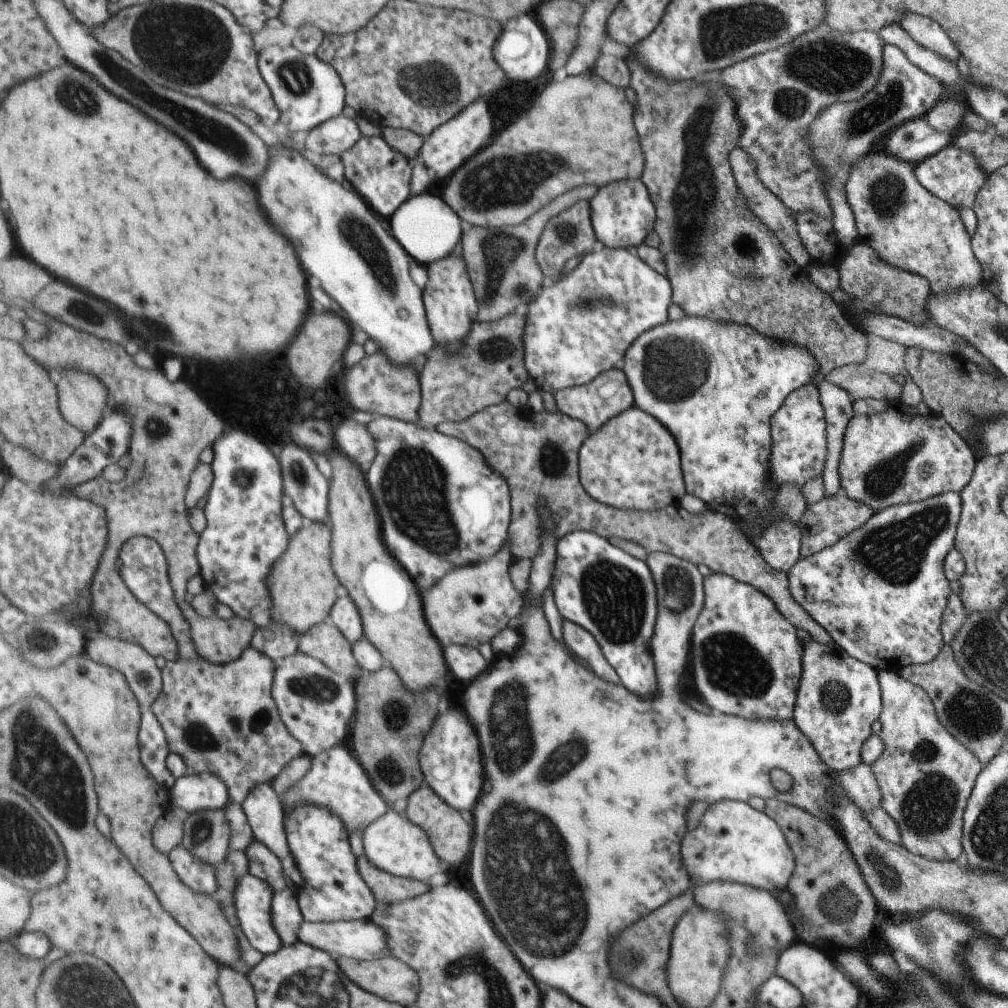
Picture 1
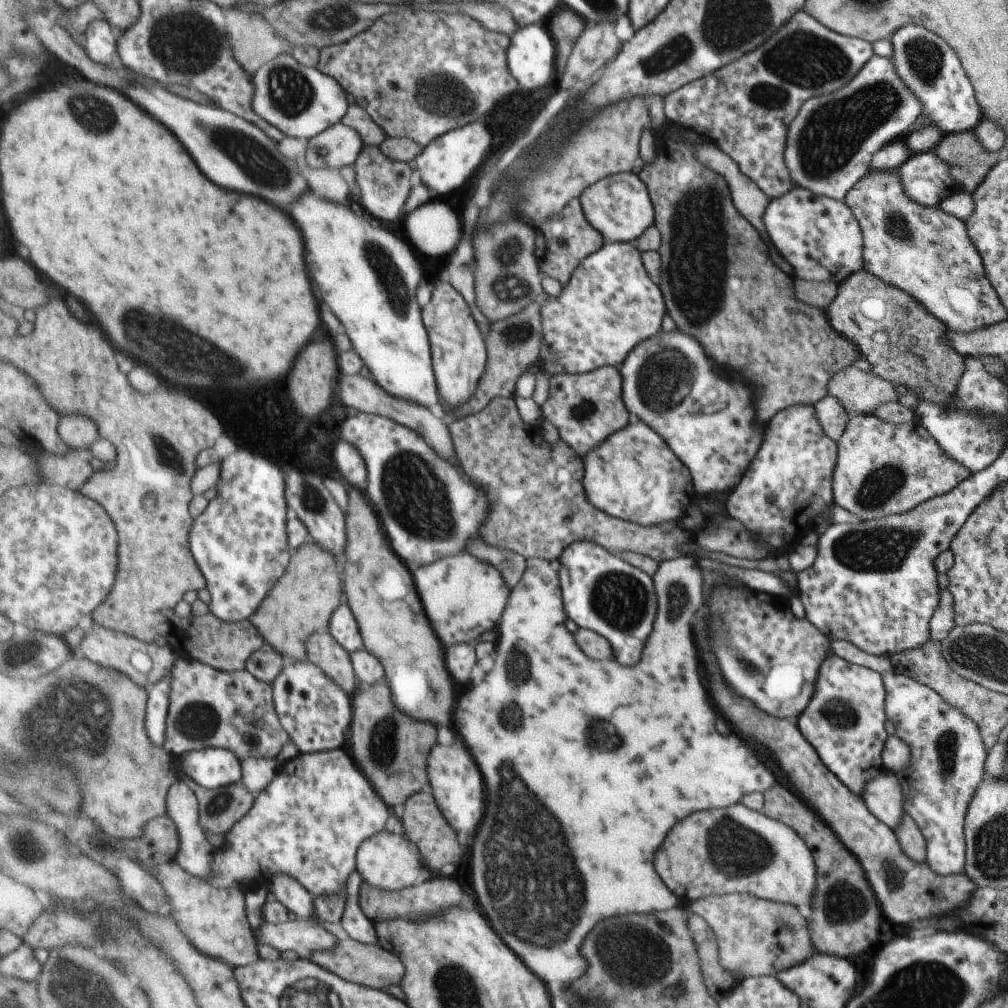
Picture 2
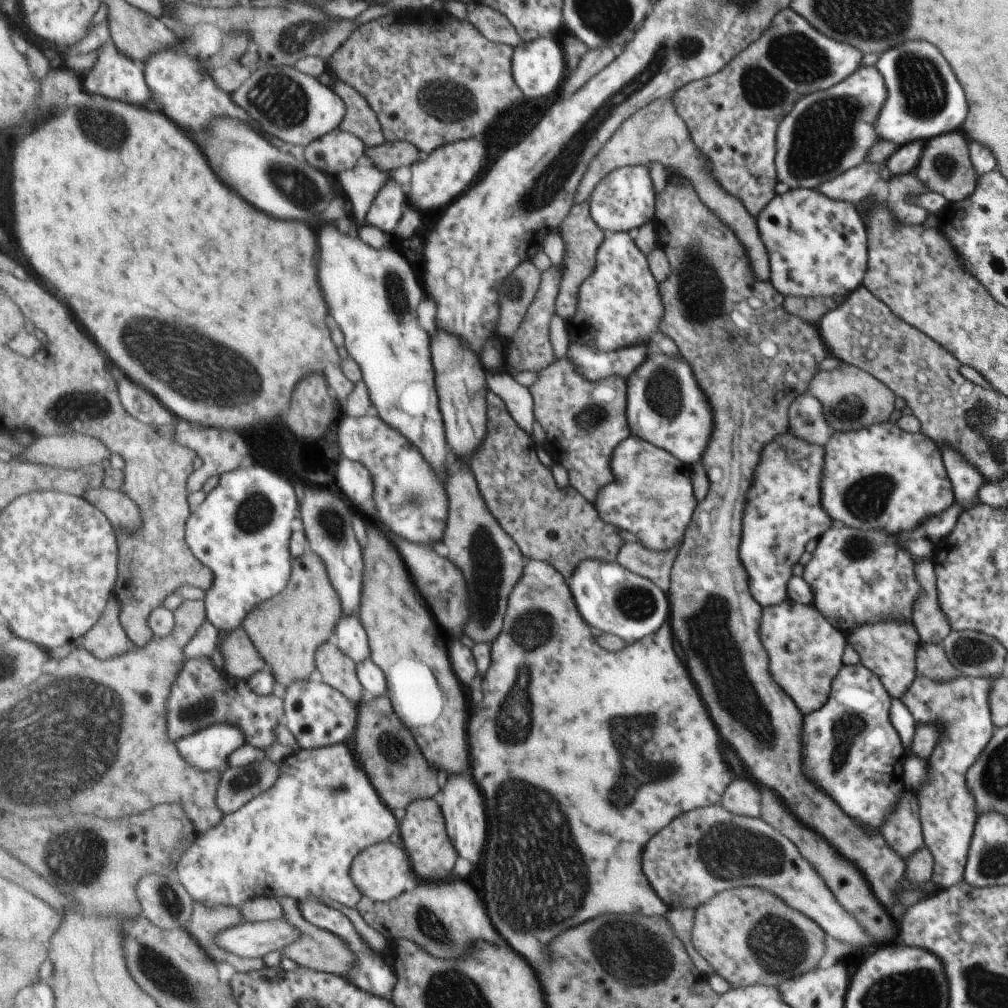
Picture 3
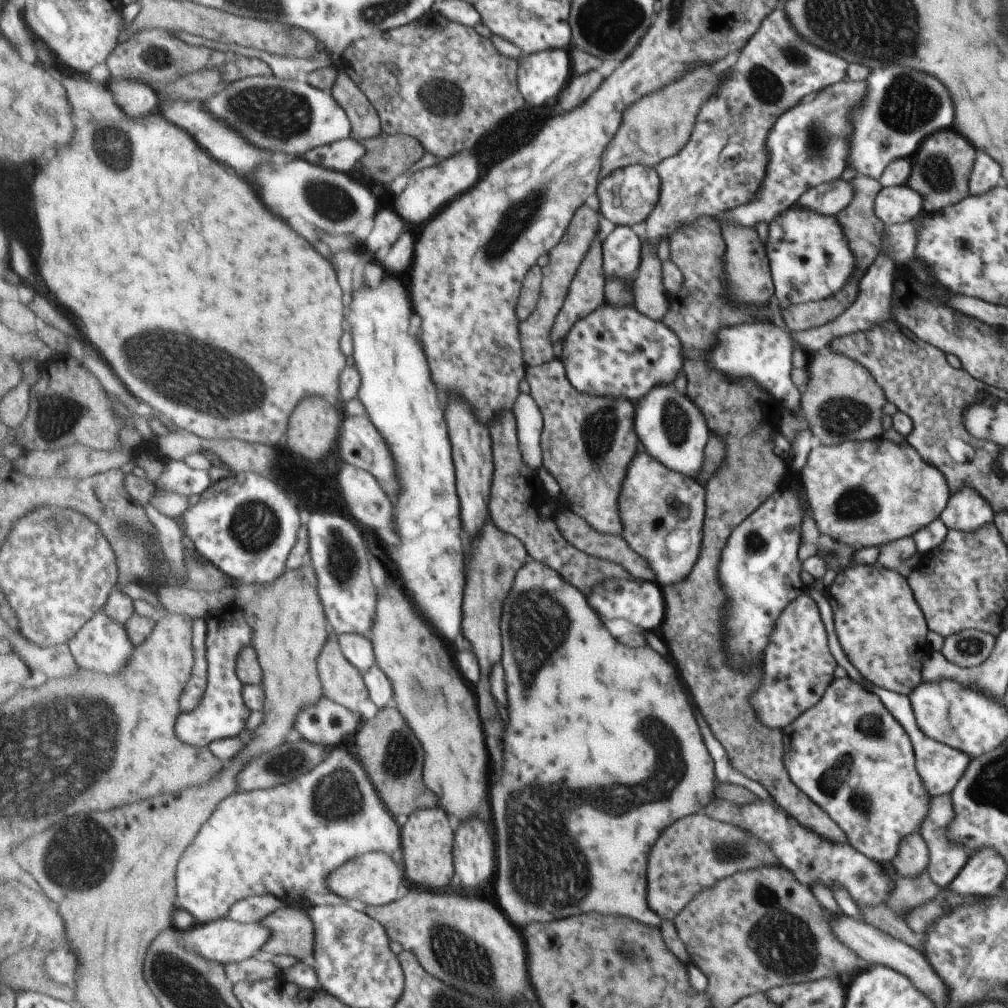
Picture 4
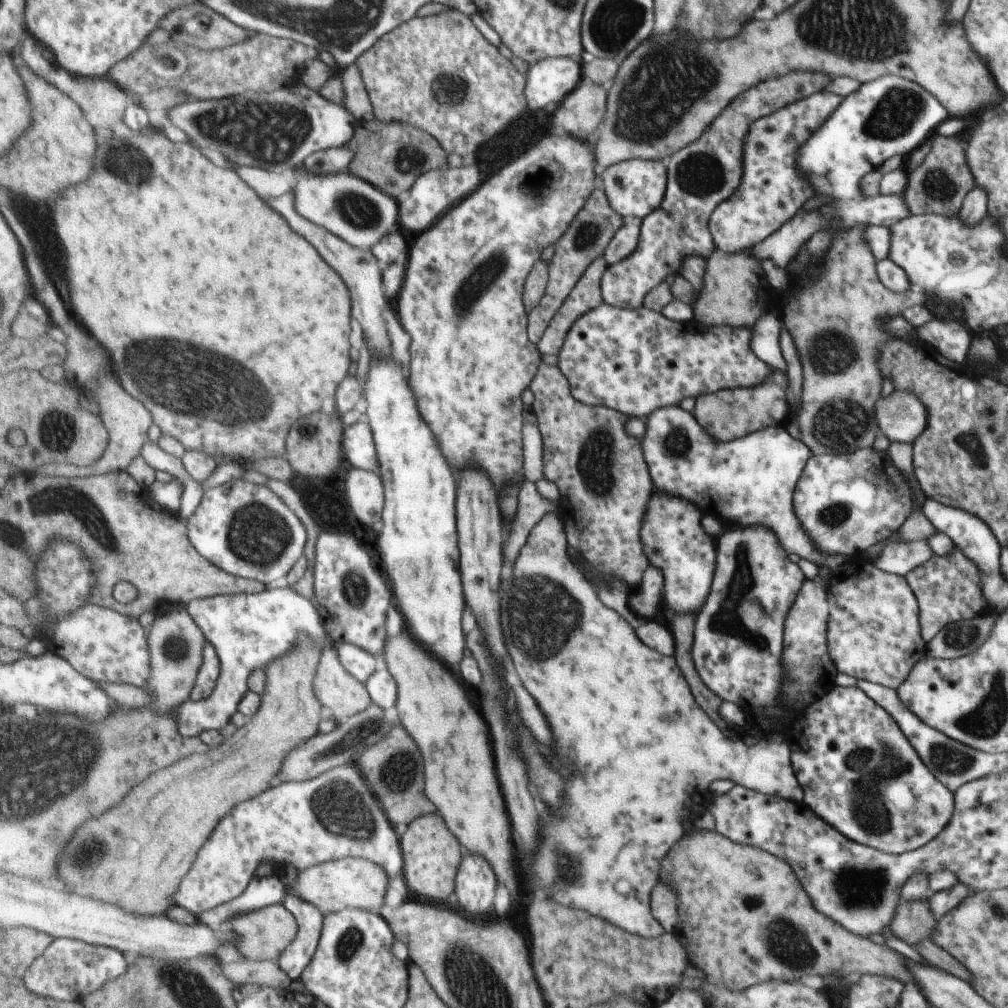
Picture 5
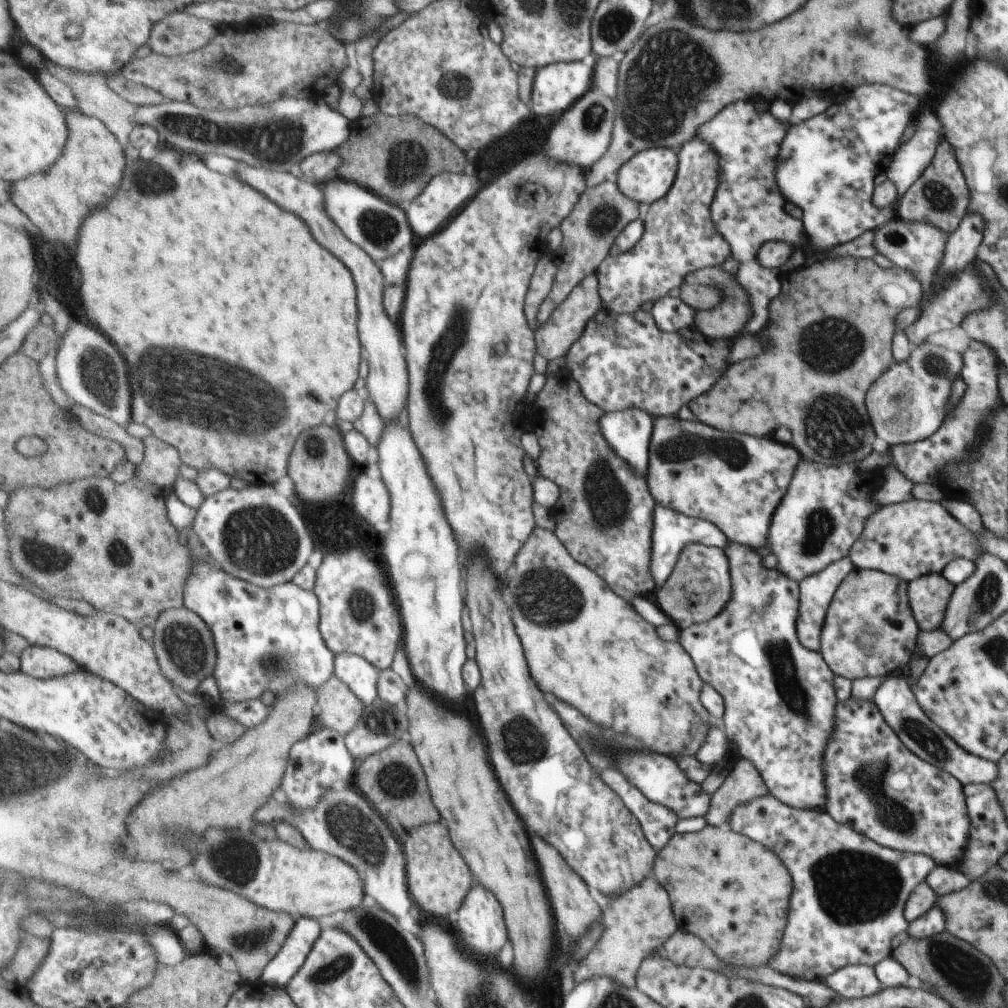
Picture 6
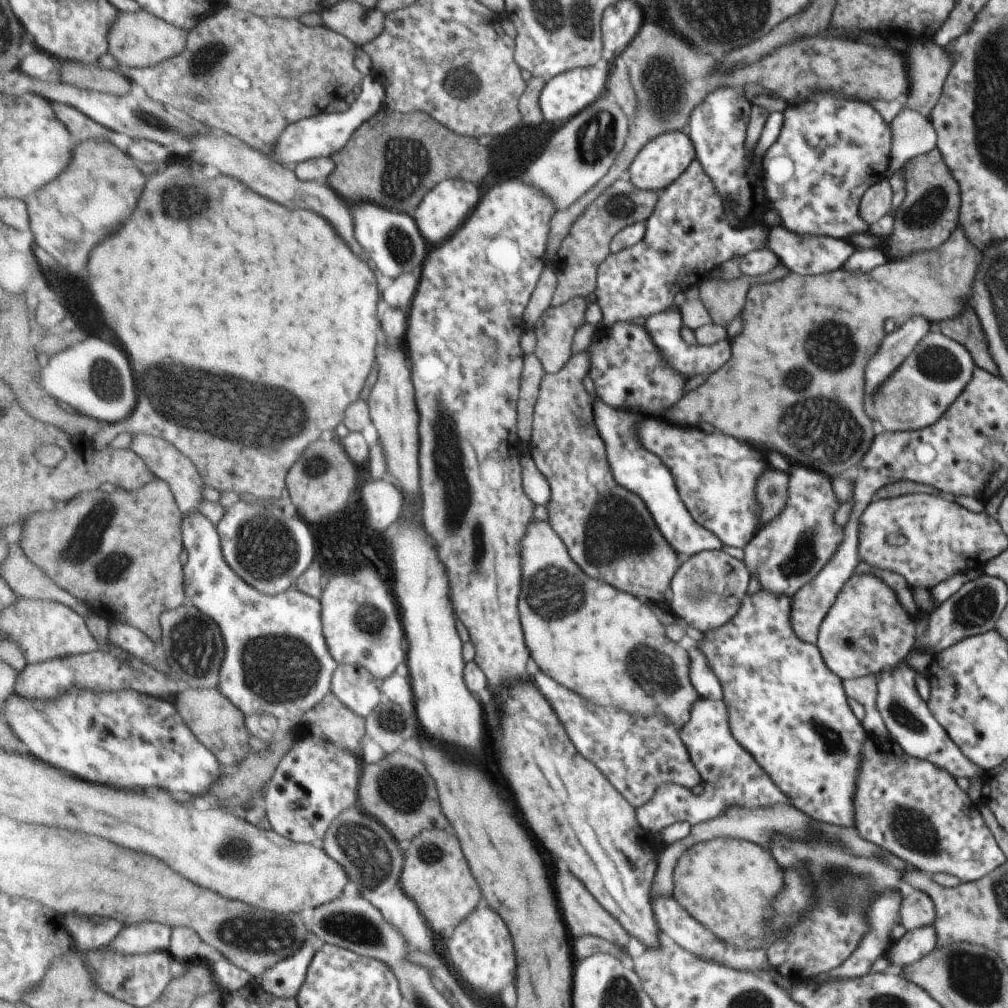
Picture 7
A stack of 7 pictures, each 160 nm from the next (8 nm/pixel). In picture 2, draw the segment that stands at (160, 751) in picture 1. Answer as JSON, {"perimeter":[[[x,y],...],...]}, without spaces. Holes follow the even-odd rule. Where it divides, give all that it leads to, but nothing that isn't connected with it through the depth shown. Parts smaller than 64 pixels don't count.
{"perimeter":[[[174,666],[159,684],[149,687],[149,702],[146,708],[146,731],[155,746],[163,747],[166,743],[168,708],[170,707],[170,690]]]}

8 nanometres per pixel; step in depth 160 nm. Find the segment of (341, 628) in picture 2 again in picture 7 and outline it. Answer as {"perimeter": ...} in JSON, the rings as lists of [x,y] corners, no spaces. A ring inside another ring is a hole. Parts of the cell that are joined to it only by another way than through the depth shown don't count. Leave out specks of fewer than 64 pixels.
{"perimeter":[[[338,665],[334,672],[332,692],[362,717],[369,716],[384,701],[380,681],[369,669],[360,669],[359,665]]]}

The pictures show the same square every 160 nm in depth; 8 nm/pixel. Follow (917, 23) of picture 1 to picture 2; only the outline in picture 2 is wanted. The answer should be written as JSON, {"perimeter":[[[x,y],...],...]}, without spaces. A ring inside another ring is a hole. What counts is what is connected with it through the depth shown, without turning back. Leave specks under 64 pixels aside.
{"perimeter":[[[903,26],[890,37],[892,42],[894,63],[899,78],[912,90],[912,93],[922,102],[922,114],[928,116],[931,124],[943,134],[971,131],[979,118],[979,106],[973,98],[971,84],[951,48],[933,32],[923,26]]]}

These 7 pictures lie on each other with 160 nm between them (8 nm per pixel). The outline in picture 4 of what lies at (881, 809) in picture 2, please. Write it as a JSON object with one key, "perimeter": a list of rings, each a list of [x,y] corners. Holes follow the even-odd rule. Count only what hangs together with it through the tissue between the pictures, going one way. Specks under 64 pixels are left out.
{"perimeter":[[[920,833],[906,834],[898,846],[896,855],[890,860],[898,877],[911,878],[925,871],[929,864],[929,852]]]}

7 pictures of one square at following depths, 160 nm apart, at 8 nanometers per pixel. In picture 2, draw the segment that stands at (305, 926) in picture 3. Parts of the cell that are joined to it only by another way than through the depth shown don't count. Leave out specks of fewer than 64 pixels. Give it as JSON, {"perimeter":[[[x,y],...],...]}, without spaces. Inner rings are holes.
{"perimeter":[[[342,937],[334,949],[313,951],[309,958],[313,962],[319,963],[319,966],[339,974],[341,978],[384,991],[393,984],[401,986],[407,972],[406,964],[398,954],[388,952],[380,943],[361,944],[361,942],[357,942],[350,937]]]}

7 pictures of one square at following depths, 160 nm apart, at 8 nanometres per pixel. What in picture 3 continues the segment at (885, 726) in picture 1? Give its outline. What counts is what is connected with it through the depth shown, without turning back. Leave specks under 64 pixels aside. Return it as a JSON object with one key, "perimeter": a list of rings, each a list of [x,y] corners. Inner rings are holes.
{"perimeter":[[[961,675],[946,683],[933,682],[923,677],[914,678],[913,684],[906,688],[898,699],[909,708],[915,718],[916,729],[919,723],[938,723],[942,727],[942,740],[938,742],[937,748],[928,756],[933,766],[933,776],[917,790],[913,789],[918,804],[918,819],[921,824],[923,844],[929,849],[932,856],[932,873],[930,880],[934,882],[937,889],[947,889],[951,885],[962,880],[964,864],[966,861],[970,836],[973,830],[973,823],[977,813],[977,806],[974,803],[974,795],[966,785],[966,774],[969,768],[978,760],[985,751],[990,738],[994,734],[994,723],[991,718],[989,707],[989,694],[995,679],[984,679],[981,677],[967,677]]]}

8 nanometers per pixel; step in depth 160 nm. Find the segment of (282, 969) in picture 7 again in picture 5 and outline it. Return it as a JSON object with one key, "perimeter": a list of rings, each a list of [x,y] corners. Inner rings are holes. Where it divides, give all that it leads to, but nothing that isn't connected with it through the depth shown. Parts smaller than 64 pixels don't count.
{"perimeter":[[[289,893],[283,903],[295,915],[300,931],[280,956],[279,963],[292,979],[299,981],[317,950],[325,914],[315,903],[307,902],[295,893]]]}

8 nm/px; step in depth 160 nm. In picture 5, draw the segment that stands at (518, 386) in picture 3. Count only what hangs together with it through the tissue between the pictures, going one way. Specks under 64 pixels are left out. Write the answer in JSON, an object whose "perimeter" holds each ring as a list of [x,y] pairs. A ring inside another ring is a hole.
{"perimeter":[[[527,406],[524,410],[524,427],[522,430],[523,449],[523,470],[524,476],[531,482],[539,482],[544,478],[544,441],[539,430],[537,414],[531,409],[533,406]]]}

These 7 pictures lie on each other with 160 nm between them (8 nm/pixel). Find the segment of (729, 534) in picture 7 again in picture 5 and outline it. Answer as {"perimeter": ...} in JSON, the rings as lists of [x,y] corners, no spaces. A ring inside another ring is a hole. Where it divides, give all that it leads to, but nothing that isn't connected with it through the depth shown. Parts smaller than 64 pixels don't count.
{"perimeter":[[[678,404],[669,405],[654,410],[645,421],[645,433],[641,441],[642,455],[646,466],[649,468],[650,481],[656,495],[664,497],[677,497],[691,501],[699,506],[703,516],[709,515],[731,524],[739,526],[751,526],[751,524],[767,526],[772,530],[782,547],[788,552],[797,554],[797,557],[809,560],[817,567],[825,566],[832,570],[839,570],[845,562],[845,555],[836,555],[819,551],[818,547],[808,537],[801,526],[798,516],[793,514],[791,506],[791,494],[795,480],[802,474],[801,468],[805,466],[809,450],[793,440],[781,426],[769,426],[767,430],[759,430],[755,434],[747,434],[743,438],[737,438],[735,442],[719,442],[707,434],[698,425],[693,414],[681,409]]]}

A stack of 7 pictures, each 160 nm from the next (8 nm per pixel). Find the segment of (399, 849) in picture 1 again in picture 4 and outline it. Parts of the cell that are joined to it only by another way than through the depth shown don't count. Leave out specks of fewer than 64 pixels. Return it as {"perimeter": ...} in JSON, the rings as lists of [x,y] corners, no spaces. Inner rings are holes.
{"perimeter":[[[373,851],[364,855],[360,854],[335,869],[325,881],[325,886],[329,887],[332,893],[342,896],[350,904],[383,906],[401,896],[402,886],[407,882],[401,882],[401,880],[407,880],[406,878],[406,869],[401,868],[393,860],[393,856]]]}

